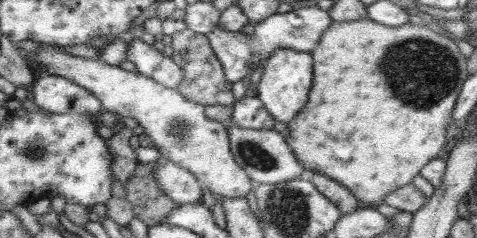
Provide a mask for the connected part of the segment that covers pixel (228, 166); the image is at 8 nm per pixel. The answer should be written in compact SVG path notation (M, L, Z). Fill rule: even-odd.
M43 44L39 54L29 56L29 67L36 76L56 75L88 89L101 101L102 111L117 113L117 117L137 119L139 132L147 134L154 147L161 153L161 161L169 161L187 170L202 185L223 198L246 199L256 184L235 162L224 123L213 121L205 115L206 106L193 103L177 89L169 89L141 73L127 71L120 66L107 65L100 59L71 56L63 52L63 46Z

